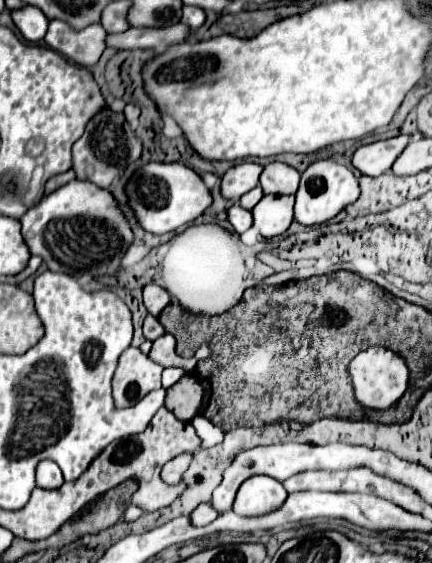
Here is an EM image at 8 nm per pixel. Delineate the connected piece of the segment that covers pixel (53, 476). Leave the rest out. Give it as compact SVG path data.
M43 461L37 467L37 487L41 489L59 489L63 485L63 475L57 463L53 461Z

